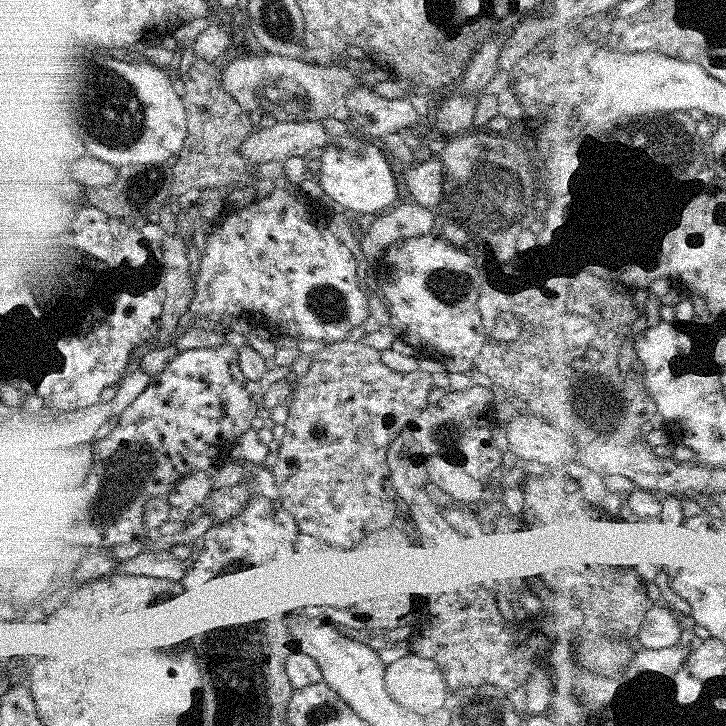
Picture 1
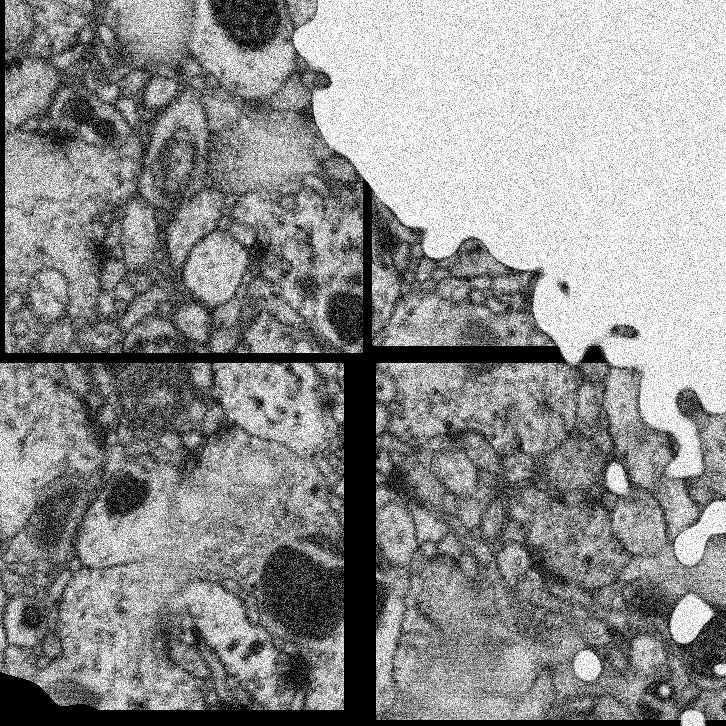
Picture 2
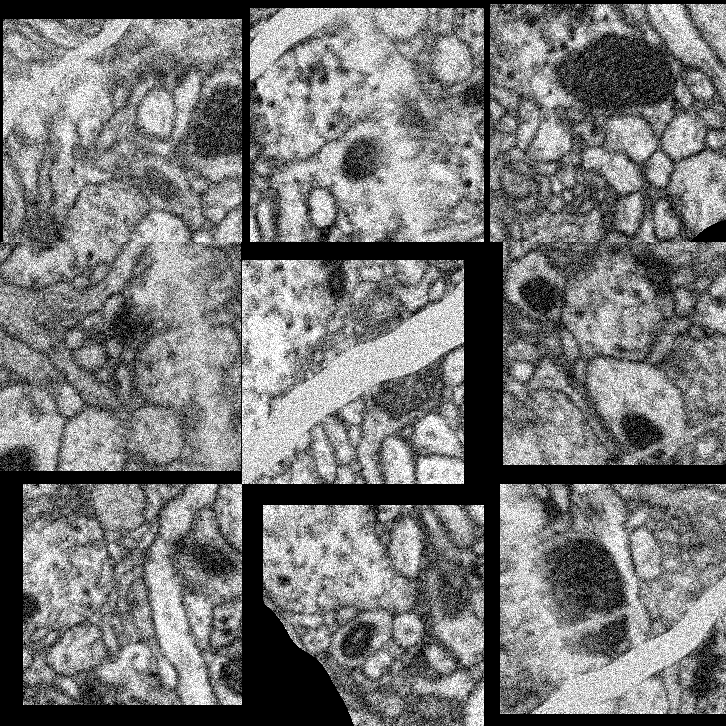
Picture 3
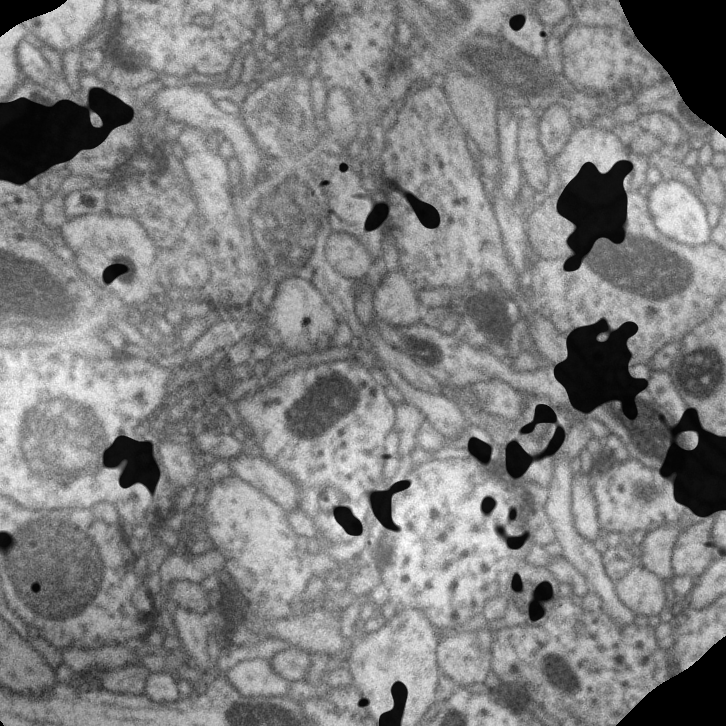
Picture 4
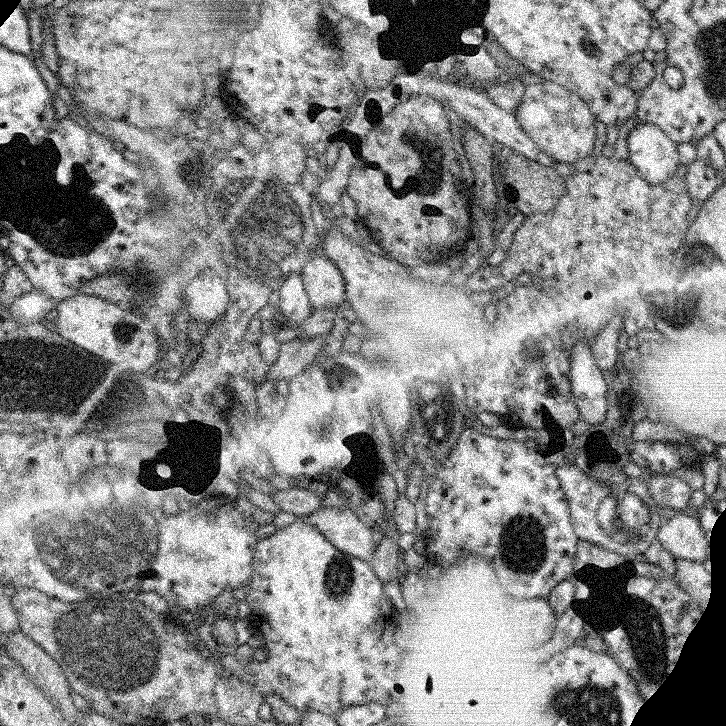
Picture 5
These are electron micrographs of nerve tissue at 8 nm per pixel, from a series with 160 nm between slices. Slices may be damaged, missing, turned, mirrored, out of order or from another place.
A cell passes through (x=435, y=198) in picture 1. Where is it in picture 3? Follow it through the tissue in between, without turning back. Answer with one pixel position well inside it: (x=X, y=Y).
(x=432, y=436)

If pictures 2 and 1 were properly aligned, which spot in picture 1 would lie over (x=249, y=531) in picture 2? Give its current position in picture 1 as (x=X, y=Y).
(x=568, y=338)

